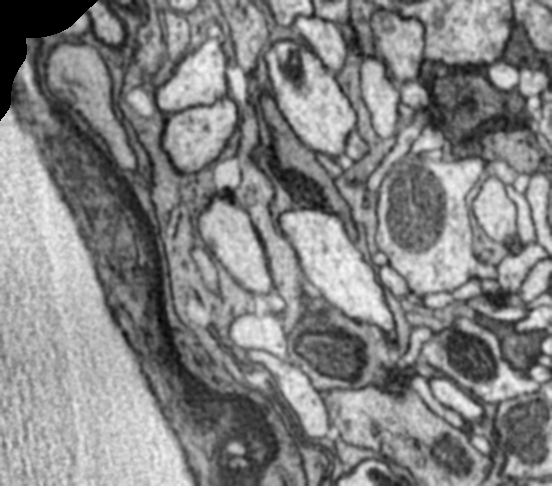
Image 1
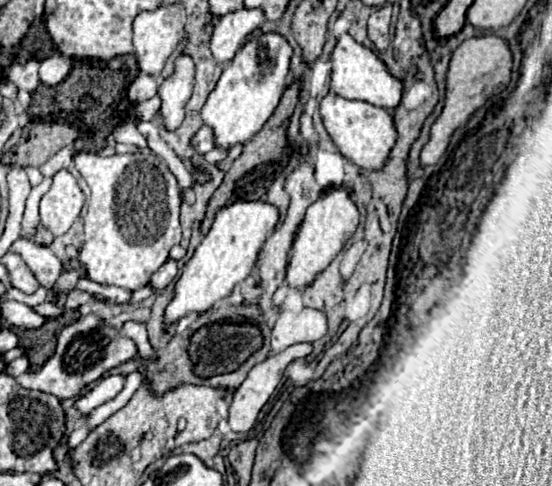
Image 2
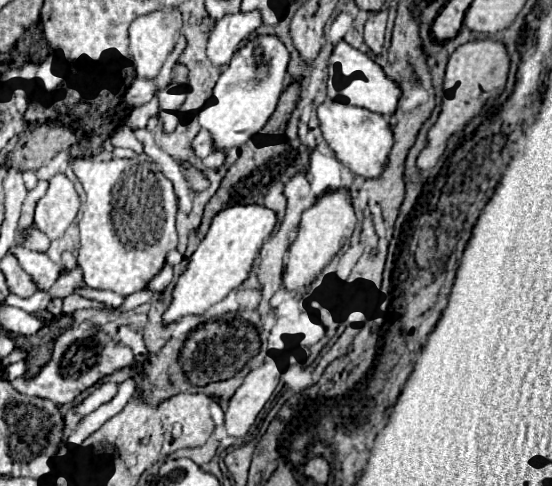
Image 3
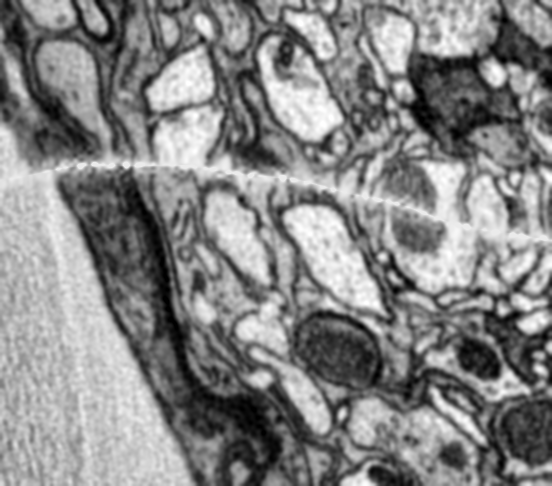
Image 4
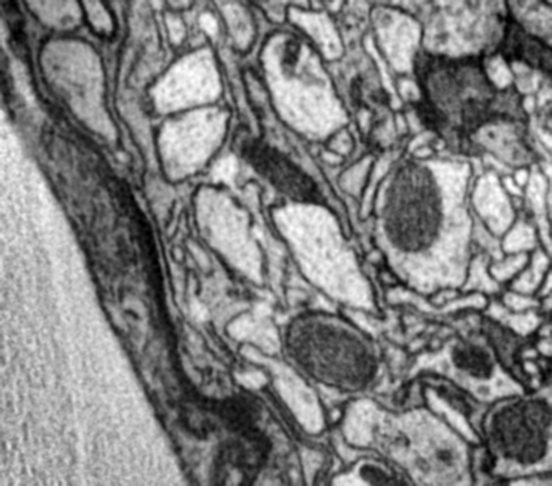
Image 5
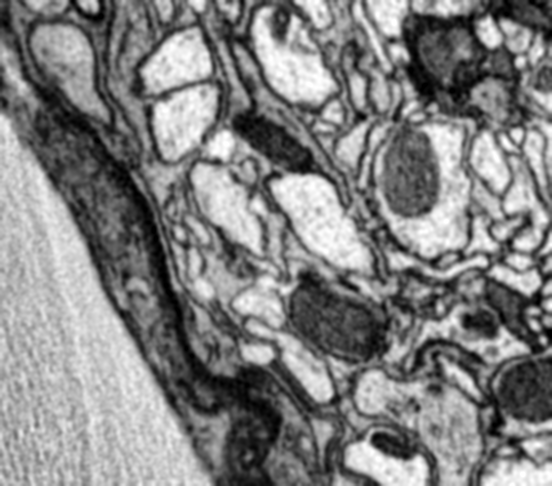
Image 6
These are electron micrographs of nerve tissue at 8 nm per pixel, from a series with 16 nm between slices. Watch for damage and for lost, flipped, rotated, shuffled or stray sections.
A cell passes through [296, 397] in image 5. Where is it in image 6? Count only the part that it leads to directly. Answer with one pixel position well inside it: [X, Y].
[312, 373]

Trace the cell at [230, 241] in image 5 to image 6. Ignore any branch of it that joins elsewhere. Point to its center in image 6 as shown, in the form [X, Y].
[223, 200]

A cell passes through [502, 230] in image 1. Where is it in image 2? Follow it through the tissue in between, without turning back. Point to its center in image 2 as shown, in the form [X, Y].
[59, 209]

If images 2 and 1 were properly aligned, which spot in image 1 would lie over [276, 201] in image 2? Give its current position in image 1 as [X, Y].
[279, 206]

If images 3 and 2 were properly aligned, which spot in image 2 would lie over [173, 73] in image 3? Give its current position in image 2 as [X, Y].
[177, 68]

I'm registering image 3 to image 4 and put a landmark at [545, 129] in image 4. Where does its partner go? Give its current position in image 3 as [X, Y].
[0, 129]

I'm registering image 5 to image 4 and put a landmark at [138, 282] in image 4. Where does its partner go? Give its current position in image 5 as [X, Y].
[131, 282]

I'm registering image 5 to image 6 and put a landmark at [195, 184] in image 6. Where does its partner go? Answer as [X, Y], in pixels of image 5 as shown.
[196, 206]

